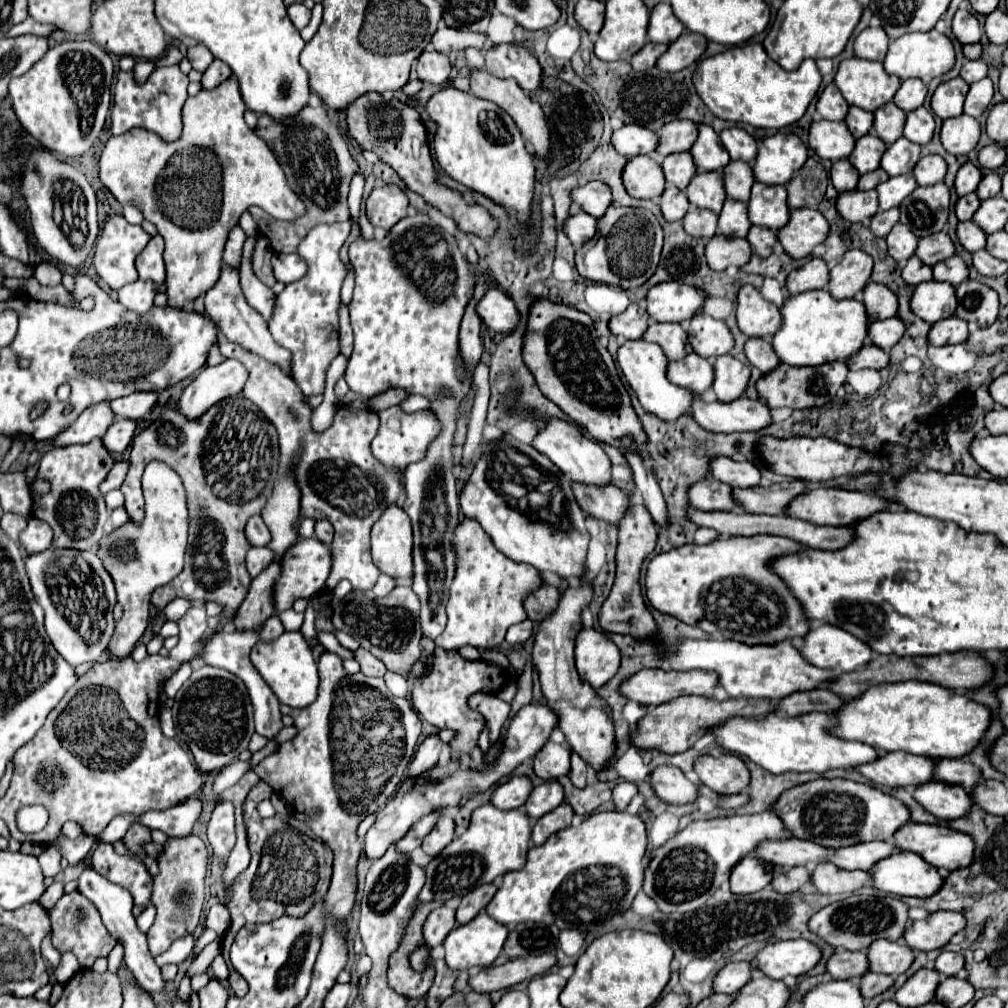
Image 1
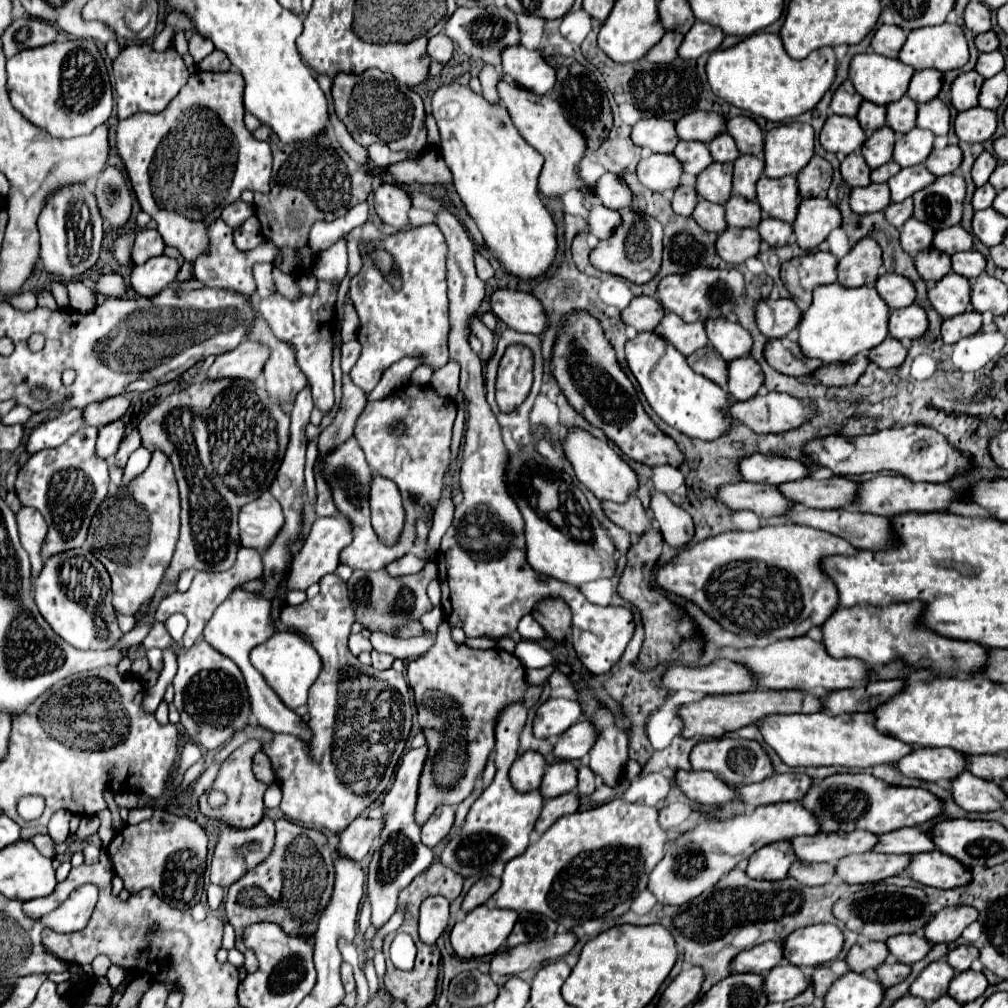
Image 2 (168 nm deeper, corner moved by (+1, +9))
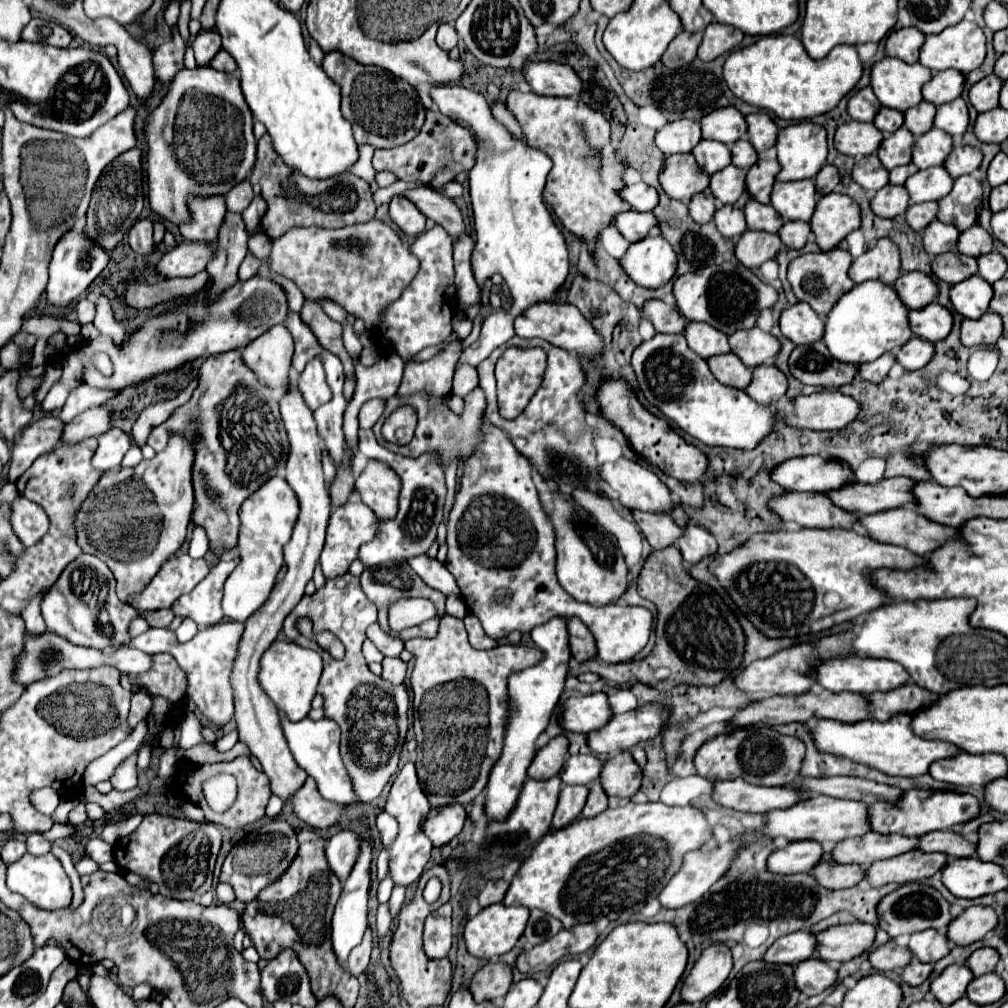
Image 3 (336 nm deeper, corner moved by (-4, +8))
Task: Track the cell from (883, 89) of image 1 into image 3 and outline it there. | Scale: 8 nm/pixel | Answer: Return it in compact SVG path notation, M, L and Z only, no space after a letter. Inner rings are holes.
M887 56L873 66L871 88L883 106L905 112L923 100L921 88L931 78L933 74L929 68L921 64L905 64Z

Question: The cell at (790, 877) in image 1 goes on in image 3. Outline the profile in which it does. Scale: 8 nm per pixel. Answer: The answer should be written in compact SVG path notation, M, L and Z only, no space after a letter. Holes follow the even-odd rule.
M821 862L817 864L811 874L817 882L829 890L851 888L865 878L865 868L859 864L837 864L837 862Z

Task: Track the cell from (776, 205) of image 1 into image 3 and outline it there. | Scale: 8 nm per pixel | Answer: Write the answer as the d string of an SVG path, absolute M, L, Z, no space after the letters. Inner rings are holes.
M775 182L771 204L785 220L809 222L817 204L815 182Z

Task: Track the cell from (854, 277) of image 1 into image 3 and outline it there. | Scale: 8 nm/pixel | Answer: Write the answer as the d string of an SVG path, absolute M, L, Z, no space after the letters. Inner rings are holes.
M881 238L875 248L853 260L849 276L855 284L865 280L881 280L885 284L893 284L901 276L899 248L889 238Z

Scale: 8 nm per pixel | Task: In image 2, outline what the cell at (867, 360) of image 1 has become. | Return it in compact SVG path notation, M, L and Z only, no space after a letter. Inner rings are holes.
M886 337L876 349L868 351L868 359L870 359L870 363L874 363L882 369L892 369L892 367L898 367L904 361L906 351L908 349L904 347L904 343L900 343L898 339Z

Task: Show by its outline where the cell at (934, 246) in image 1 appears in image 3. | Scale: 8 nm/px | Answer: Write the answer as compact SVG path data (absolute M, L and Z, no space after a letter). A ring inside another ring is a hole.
M975 224L973 228L961 232L959 242L957 242L957 250L961 254L975 256L975 258L981 254L989 254L989 252L993 252L993 236L985 228Z

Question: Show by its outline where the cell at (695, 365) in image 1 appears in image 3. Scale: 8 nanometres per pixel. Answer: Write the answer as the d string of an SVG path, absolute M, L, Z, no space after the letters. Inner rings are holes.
M733 352L713 356L707 362L709 362L713 376L719 382L725 382L725 386L733 386L733 388L739 388L739 390L745 390L745 386L749 386L751 368L745 366Z

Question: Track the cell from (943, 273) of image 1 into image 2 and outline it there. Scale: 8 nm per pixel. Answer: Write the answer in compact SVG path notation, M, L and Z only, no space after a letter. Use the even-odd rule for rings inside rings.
M974 249L952 255L952 271L962 277L974 279L984 271L984 267L986 267L986 259Z

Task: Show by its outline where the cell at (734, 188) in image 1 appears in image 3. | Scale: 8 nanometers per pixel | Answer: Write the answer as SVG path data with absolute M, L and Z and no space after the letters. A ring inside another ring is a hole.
M759 160L747 172L747 190L757 202L761 202L761 204L771 202L771 188L773 188L777 170L779 170L777 160Z

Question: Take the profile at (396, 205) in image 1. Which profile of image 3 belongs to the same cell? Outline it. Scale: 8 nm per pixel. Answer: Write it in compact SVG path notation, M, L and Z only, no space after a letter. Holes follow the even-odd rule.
M395 196L391 200L389 206L389 218L397 224L397 228L401 232L405 232L407 236L419 236L425 230L425 216L417 210L417 206L413 206L407 198L403 196Z

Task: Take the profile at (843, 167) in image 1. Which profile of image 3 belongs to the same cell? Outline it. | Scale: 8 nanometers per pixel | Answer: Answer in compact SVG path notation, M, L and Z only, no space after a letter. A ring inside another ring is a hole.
M871 154L871 156L865 156L865 158L859 158L855 162L855 168L853 168L853 180L857 184L861 184L867 192L877 192L881 190L883 186L887 186L889 182L889 172L881 166L877 154Z

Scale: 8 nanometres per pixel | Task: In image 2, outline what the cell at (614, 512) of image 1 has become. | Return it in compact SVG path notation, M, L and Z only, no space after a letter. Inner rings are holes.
M636 495L628 497L628 501L624 503L610 503L610 501L600 501L602 505L602 511L604 515L614 521L616 525L620 525L622 529L626 529L630 535L638 537L642 535L648 527L650 527L650 521L648 517L644 515L644 509L642 509L642 503Z

